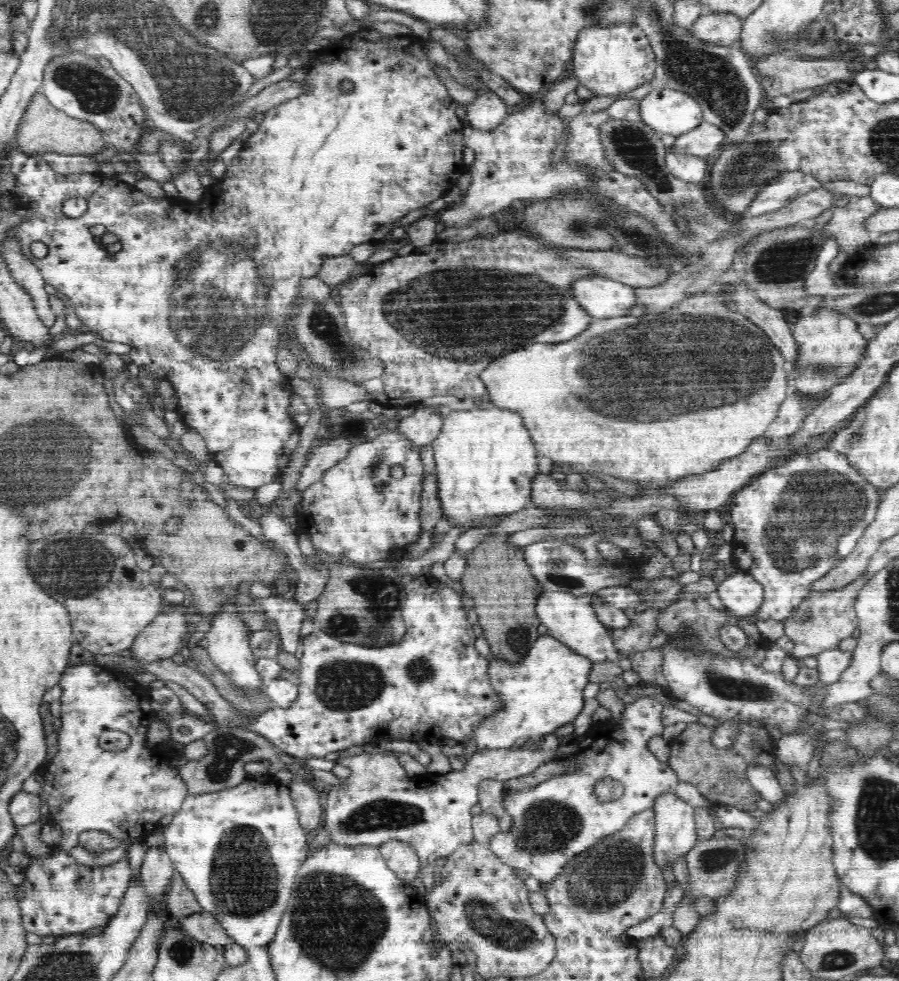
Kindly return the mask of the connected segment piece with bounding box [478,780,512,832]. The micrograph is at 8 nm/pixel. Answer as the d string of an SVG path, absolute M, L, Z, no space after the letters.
M482 780L478 786L478 796L481 809L491 813L498 819L501 830L508 831L512 825L512 817L504 807L503 794L505 788L503 781Z

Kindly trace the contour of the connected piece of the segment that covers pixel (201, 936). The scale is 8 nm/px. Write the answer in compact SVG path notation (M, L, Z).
M206 911L182 919L182 929L198 941L219 949L234 943L217 918Z

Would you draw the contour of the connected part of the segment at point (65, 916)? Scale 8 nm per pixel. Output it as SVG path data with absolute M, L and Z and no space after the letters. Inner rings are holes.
M60 847L43 859L31 859L24 869L24 876L26 878L17 891L24 927L26 932L41 937L65 937L104 926L118 913L133 878L128 855L112 866L84 867Z

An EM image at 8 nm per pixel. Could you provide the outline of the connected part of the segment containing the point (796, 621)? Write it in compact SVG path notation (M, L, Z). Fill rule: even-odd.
M860 574L848 586L827 589L826 592L810 592L810 596L802 600L802 604L798 604L797 608L794 608L790 618L783 622L783 632L794 643L790 656L801 661L807 656L816 656L826 649L837 648L841 640L850 638L852 632L859 626L855 602L859 590L866 582L868 580L865 580L865 574Z

